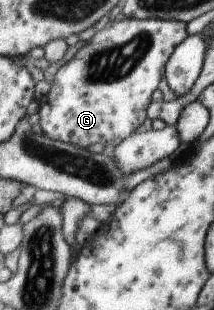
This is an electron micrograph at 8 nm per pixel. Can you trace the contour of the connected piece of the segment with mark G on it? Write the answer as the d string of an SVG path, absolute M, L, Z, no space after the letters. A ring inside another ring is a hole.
M126 17L108 23L57 71L49 93L40 100L39 123L44 135L80 148L87 148L91 143L106 144L129 137L147 119L151 95L164 79L167 60L187 36L187 24L177 20Z

